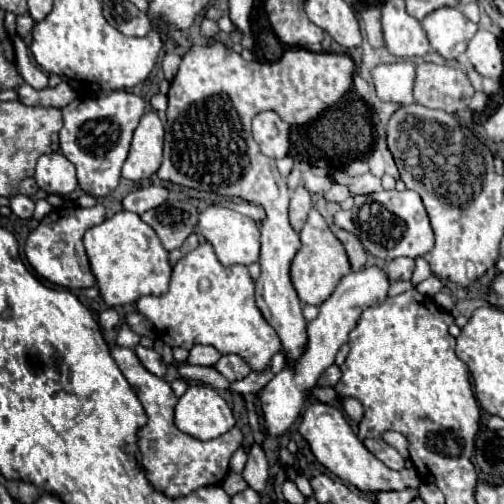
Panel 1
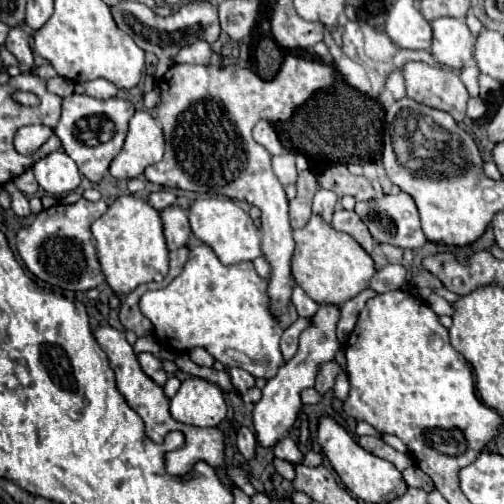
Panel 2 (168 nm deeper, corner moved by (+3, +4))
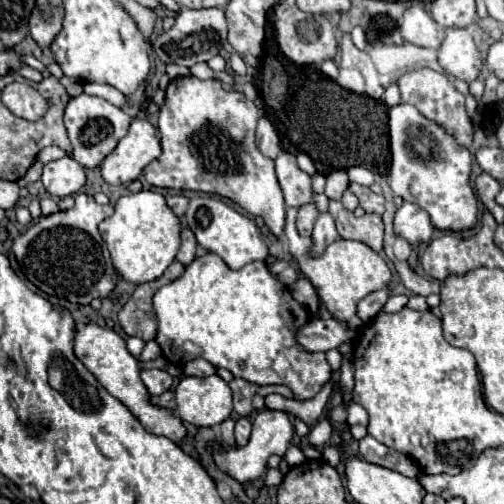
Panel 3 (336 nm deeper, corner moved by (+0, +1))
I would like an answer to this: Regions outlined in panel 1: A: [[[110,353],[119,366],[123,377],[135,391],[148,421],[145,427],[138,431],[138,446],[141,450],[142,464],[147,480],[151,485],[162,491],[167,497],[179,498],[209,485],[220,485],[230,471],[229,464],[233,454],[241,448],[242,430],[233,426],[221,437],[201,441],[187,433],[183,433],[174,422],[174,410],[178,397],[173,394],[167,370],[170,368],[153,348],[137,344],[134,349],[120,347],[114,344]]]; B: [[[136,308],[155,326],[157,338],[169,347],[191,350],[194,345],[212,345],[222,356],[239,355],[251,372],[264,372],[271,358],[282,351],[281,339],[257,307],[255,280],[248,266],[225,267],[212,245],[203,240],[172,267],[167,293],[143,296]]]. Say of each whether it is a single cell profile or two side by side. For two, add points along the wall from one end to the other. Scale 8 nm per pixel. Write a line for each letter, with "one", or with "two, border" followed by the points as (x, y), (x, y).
A: two, border (134, 350), (138, 360), (150, 372), (166, 379)
B: one

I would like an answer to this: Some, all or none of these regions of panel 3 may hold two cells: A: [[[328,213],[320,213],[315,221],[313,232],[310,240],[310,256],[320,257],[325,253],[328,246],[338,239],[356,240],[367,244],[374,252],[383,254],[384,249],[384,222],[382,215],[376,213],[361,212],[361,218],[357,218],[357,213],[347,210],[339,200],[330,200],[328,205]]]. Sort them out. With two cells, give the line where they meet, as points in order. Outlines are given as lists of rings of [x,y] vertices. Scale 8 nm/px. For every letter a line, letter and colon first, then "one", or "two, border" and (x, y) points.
A: two, border (327, 213), (332, 217), (340, 238)

